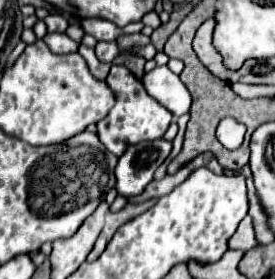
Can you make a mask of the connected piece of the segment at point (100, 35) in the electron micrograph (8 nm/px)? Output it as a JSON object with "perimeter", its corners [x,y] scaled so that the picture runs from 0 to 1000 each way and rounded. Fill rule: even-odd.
{"perimeter":[[[302,68],[295,97],[309,118],[338,125],[353,147],[418,147],[440,125],[469,125],[469,118],[505,118],[520,104],[520,82],[469,82],[462,97],[425,97],[382,68]]]}

